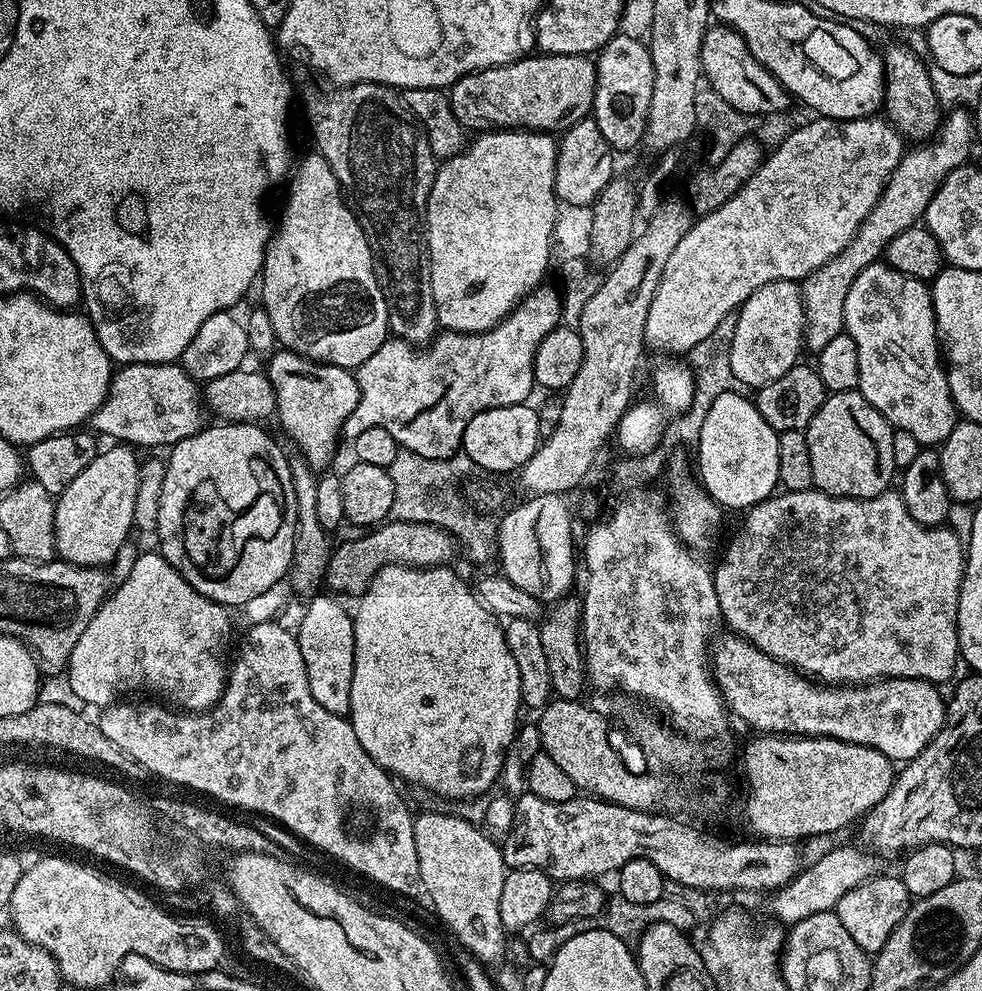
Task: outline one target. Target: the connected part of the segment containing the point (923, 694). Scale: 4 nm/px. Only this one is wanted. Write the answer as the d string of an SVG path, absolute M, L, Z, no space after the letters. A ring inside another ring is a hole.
M735 634L721 635L719 639L711 645L710 648L710 671L712 679L716 682L716 688L720 692L720 697L724 700L724 707L729 713L732 712L744 724L756 728L757 733L771 734L773 736L829 736L830 738L838 738L842 742L854 742L862 746L870 746L874 750L878 750L882 754L886 754L886 758L893 762L907 762L913 760L915 756L921 756L926 750L926 746L938 734L938 730L944 725L944 714L946 711L945 697L940 697L941 689L937 685L931 684L929 680L911 680L910 678L881 678L872 681L871 684L854 684L851 686L833 686L823 682L817 682L815 679L809 678L802 672L788 667L787 664L778 662L774 658L770 658L770 654L766 654L762 650L758 650L758 646L754 646L748 640L744 640L741 636Z

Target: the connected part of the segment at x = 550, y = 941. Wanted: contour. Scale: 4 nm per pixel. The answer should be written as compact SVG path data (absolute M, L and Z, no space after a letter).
M619 894L613 896L613 900L611 897L611 899L605 903L603 910L601 910L601 912L595 917L567 920L561 924L547 926L548 928L537 927L535 929L537 932L528 940L529 961L551 961L556 949L562 947L562 945L564 945L570 938L574 938L574 934L585 932L593 927L605 928L610 934L614 934L626 942L636 942L639 941L642 933L644 933L651 924L669 924L670 926L674 926L678 930L682 930L686 933L691 933L693 931L692 927L696 924L696 916L692 913L691 906L683 904L680 900L665 898L658 902L639 904L638 902L630 902L625 896Z

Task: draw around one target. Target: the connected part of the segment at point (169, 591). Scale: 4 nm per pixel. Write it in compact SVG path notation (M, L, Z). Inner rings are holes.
M159 551L144 552L129 566L124 581L116 588L116 593L113 596L111 593L100 605L94 618L90 618L90 626L86 626L86 630L82 630L82 638L78 638L78 642L68 659L66 669L71 689L78 694L79 698L82 698L85 706L92 707L93 704L96 710L103 710L108 705L117 703L121 698L127 697L124 696L127 692L157 692L158 695L165 696L165 698L160 698L177 709L185 712L207 712L212 705L220 701L220 695L224 692L224 686L228 679L229 669L224 668L224 659L228 656L228 639L232 636L232 620L228 617L228 612L229 609L225 605L198 594L198 590L194 590L194 586L190 586L190 582L186 582L186 578L182 578L182 574L178 570L174 570L174 566L170 566L170 562L161 556Z

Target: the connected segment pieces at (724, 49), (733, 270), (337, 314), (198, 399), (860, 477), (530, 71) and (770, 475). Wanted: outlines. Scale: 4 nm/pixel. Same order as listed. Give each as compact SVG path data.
M713 23L705 32L700 46L700 71L707 87L716 91L734 110L751 118L784 112L790 103L788 91L773 78L770 70L757 62L742 37L726 24Z
M812 118L809 124L796 128L773 152L765 155L760 169L754 173L747 182L736 191L722 206L715 208L713 212L703 213L693 223L692 229L685 234L682 242L674 249L674 254L666 262L666 270L662 270L662 278L658 282L658 290L654 294L654 302L650 302L650 314L646 314L646 330L644 342L649 349L657 348L660 354L684 354L697 349L704 339L710 338L719 323L726 318L726 314L737 311L741 304L750 298L762 286L766 286L775 280L794 280L802 282L814 270L818 270L830 258L834 258L842 250L846 250L849 242L855 238L856 232L862 226L866 214L874 210L882 190L888 185L888 179L892 171L898 166L898 162L906 151L905 141L899 132L884 118L869 118L867 120L830 120L827 118Z
M309 152L309 156L302 157L300 165L297 168L295 165L291 173L292 185L288 188L288 201L280 216L280 229L277 232L275 229L268 241L262 269L262 307L266 314L270 314L277 341L287 351L297 352L299 356L316 360L319 364L355 370L389 339L388 307L372 269L372 255L366 234L344 199L334 170L330 170L321 152Z
M179 363L126 364L113 371L106 398L92 415L90 428L101 437L109 436L109 441L123 442L137 450L167 449L198 434L205 427L204 416L201 385L190 379Z
M860 391L825 395L818 414L814 414L807 428L803 429L806 446L810 446L813 485L831 496L851 500L874 498L889 491L898 472L894 462L893 431L887 418L878 414Z
M529 54L512 64L483 68L453 84L447 93L454 118L473 133L527 130L560 134L592 111L596 97L596 65L588 56Z
M739 392L722 393L702 420L701 436L695 445L696 460L700 463L698 480L705 492L715 498L717 504L725 510L740 508L747 510L768 499L777 491L778 474L778 438L775 432L762 418L762 414L747 395Z

